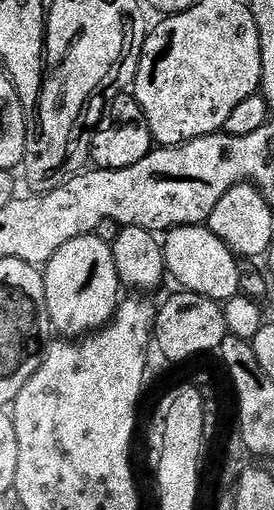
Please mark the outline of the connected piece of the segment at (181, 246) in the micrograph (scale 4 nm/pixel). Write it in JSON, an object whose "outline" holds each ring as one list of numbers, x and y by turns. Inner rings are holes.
{"outline":[[183,225,169,229,162,244,167,276,171,280,173,277,181,290,221,303,240,293,236,254,231,253,226,243,222,243,222,239,218,239,218,235,214,235,204,225]]}

